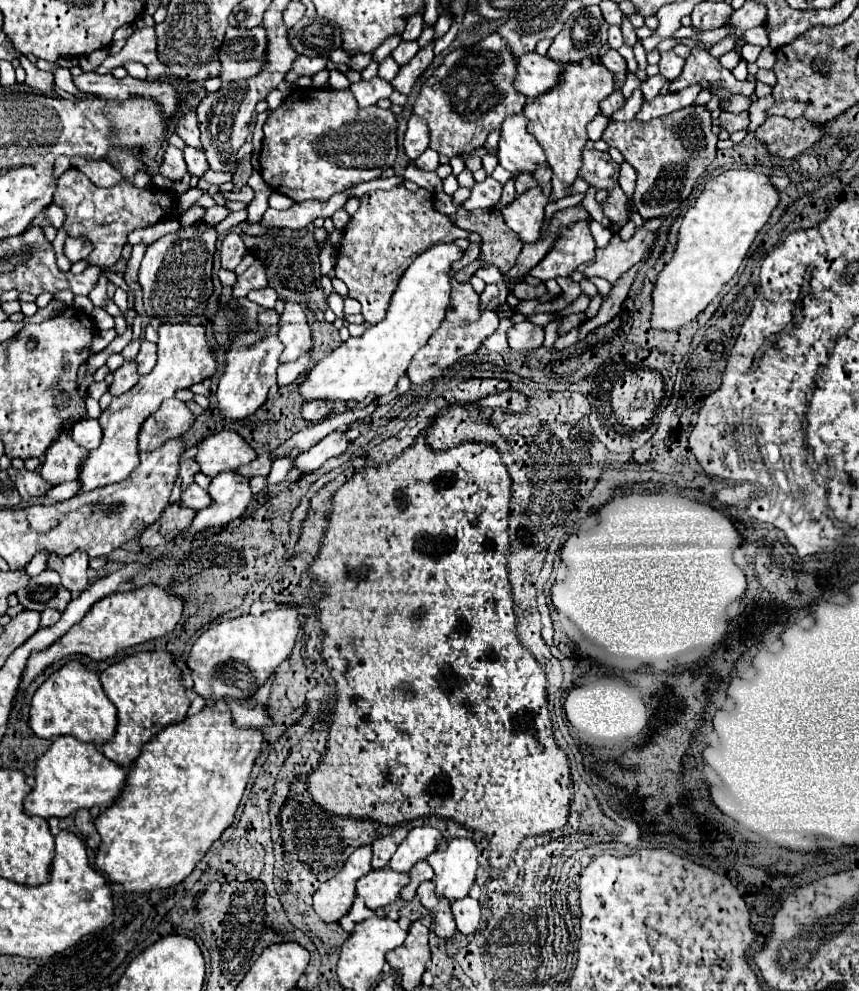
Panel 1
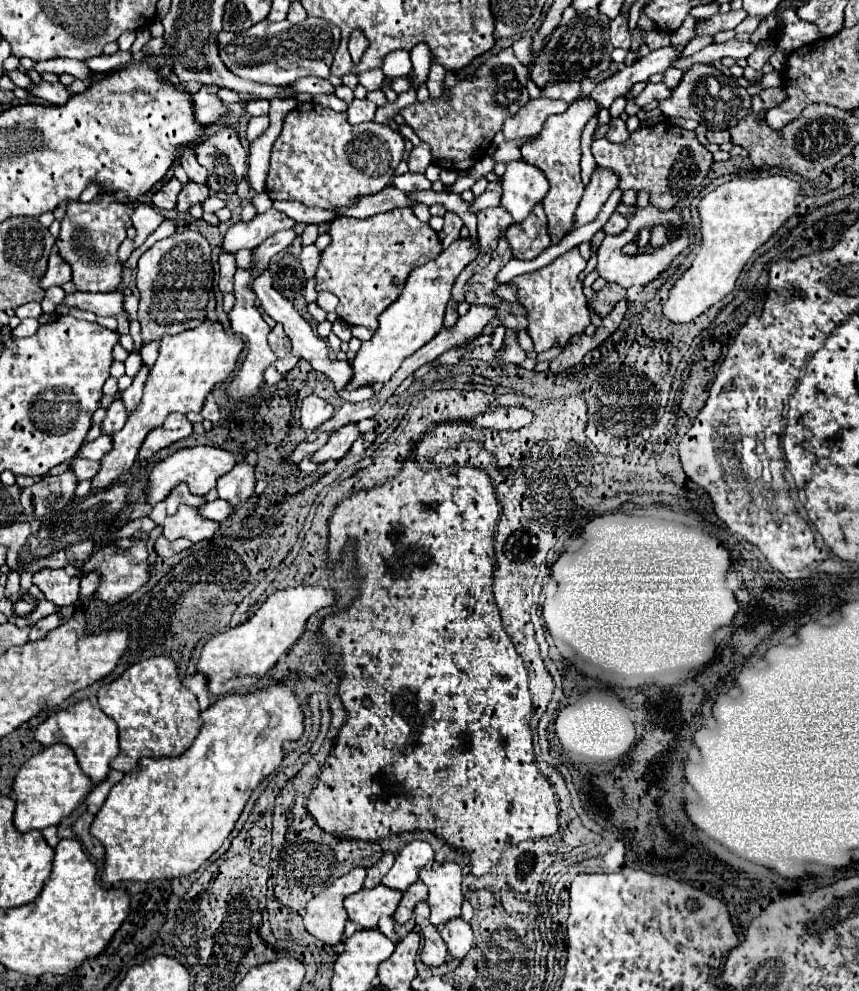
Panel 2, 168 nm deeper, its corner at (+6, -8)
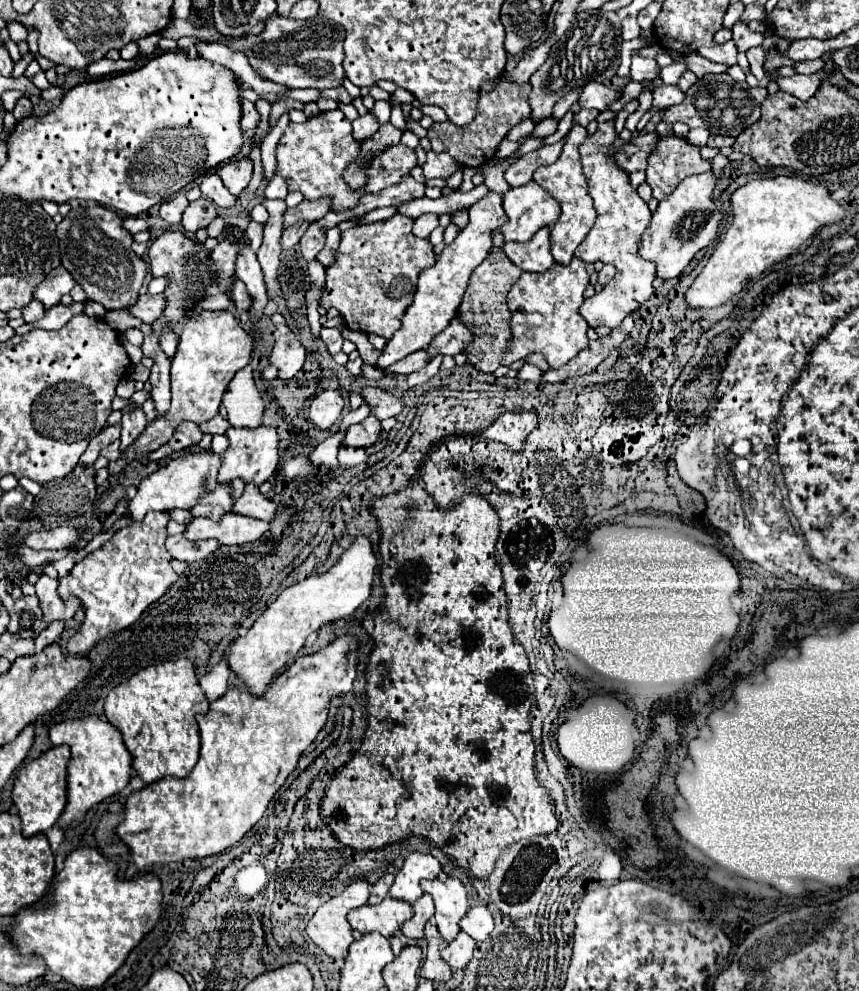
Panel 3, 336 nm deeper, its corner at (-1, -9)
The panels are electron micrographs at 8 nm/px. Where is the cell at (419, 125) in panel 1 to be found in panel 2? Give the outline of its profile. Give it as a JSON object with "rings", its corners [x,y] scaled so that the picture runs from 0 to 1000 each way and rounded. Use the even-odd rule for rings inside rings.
{"rings":[[[490,142],[485,148],[481,148],[476,152],[476,160],[474,160],[474,166],[476,166],[476,173],[483,173],[483,175],[495,175],[495,171],[504,164],[502,160],[502,150],[495,142]]]}

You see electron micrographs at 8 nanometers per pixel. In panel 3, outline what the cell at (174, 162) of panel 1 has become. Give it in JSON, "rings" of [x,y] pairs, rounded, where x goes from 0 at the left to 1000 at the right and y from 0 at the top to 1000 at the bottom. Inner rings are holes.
{"rings":[[[205,196],[203,200],[198,200],[196,204],[186,206],[186,220],[196,226],[210,226],[212,216],[219,208],[219,202],[214,196]]]}

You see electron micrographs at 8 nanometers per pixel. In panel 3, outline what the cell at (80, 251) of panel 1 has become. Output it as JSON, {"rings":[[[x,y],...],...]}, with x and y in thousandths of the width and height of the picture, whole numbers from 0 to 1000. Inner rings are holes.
{"rings":[[[75,268],[63,270],[47,289],[42,289],[40,293],[40,303],[44,303],[54,313],[70,307],[70,301],[75,297],[79,297],[86,291],[86,281],[79,276],[79,272]]]}

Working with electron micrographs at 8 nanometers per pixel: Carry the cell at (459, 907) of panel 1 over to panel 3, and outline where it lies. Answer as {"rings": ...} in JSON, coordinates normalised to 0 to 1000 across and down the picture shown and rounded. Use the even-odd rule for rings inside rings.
{"rings":[[[536,940],[529,951],[519,953],[519,957],[515,959],[515,967],[517,967],[517,971],[524,973],[526,981],[538,979],[547,971],[552,957],[554,957],[554,951],[545,942]]]}

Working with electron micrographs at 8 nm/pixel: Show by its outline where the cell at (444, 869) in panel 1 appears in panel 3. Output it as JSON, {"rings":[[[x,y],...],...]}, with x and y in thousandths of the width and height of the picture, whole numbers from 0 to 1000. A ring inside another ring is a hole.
{"rings":[[[508,886],[508,888],[494,888],[491,898],[503,904],[508,912],[505,932],[510,934],[510,940],[515,942],[517,951],[526,951],[531,942],[536,940],[536,926],[545,918],[545,906],[542,896],[531,886]]]}

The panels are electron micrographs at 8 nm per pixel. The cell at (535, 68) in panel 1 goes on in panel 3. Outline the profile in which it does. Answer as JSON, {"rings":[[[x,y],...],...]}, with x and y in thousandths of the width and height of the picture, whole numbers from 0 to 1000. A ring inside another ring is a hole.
{"rings":[[[685,83],[675,97],[675,105],[678,105],[678,109],[692,109],[696,113],[705,113],[722,99],[724,99],[722,91],[715,91],[710,87],[696,85],[696,83]]]}

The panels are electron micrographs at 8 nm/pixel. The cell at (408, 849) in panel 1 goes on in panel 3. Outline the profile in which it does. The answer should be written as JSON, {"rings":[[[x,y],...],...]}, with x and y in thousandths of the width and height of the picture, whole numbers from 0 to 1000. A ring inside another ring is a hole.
{"rings":[[[480,860],[473,870],[470,876],[461,882],[461,890],[454,896],[454,906],[468,908],[468,910],[484,910],[491,904],[491,896],[489,896],[489,888],[503,888],[512,882],[512,870],[501,864],[501,862],[489,862],[489,860]]]}

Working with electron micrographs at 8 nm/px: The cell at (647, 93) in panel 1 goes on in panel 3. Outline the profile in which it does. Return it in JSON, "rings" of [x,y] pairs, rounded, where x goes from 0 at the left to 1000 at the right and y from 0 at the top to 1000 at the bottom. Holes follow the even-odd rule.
{"rings":[[[771,85],[771,87],[766,87],[761,91],[761,107],[766,107],[766,109],[775,111],[780,107],[792,105],[794,101],[796,101],[796,93],[789,87],[775,87],[775,85]]]}

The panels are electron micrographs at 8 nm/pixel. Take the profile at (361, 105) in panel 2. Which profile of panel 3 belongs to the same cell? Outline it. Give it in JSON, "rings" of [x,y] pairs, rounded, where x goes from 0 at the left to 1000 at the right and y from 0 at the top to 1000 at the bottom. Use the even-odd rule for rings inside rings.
{"rings":[[[426,115],[426,117],[414,119],[410,123],[410,127],[412,127],[412,139],[417,143],[424,143],[426,139],[431,139],[440,131],[440,123],[438,123],[438,119],[433,115]]]}

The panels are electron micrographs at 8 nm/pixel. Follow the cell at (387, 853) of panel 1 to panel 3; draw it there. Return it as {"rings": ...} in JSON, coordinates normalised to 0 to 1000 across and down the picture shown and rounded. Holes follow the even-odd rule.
{"rings":[[[449,882],[449,884],[442,886],[438,892],[433,892],[428,912],[442,912],[442,910],[452,904],[452,898],[454,898],[456,890],[459,890],[459,884],[456,884],[456,882]]]}

